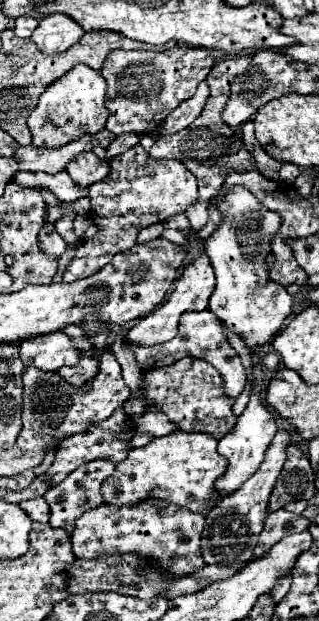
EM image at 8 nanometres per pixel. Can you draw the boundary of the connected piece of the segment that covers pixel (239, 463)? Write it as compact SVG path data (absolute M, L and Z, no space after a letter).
M254 363L254 373L252 373L252 381L254 381L254 393L250 397L250 403L248 407L244 409L244 413L238 417L238 423L236 423L236 429L230 431L230 435L226 435L224 439L218 441L218 453L222 457L226 457L228 461L228 469L226 473L214 483L214 499L222 499L230 493L234 493L236 489L242 487L242 483L246 479L250 479L256 469L260 467L262 459L264 459L264 453L270 445L270 441L274 439L278 427L276 427L276 419L274 415L266 409L266 405L262 403L262 391L264 391L264 371Z

